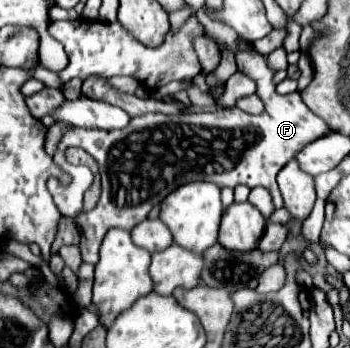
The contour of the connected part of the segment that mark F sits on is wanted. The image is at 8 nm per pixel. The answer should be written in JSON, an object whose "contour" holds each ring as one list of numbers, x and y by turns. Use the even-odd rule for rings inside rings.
{"contour":[[237,53,237,67,259,85,259,95,265,103,261,115,249,115,237,107,213,111,213,113,191,113,161,115,151,113,133,117,127,127,115,131,101,129,69,129,65,131,55,163,67,171,65,151,69,147,85,149,99,163,103,179,103,195,93,211,83,213,83,197,77,195,77,187,61,187,55,177,47,181,47,189,61,215,75,217,81,235,81,255,87,263,99,261,99,247,105,233,111,227,127,229,147,219,147,213,159,205,171,191,189,181,211,181,217,187,263,185,271,191,275,207,283,207,283,199,277,187,277,173,311,141,329,133,323,119,311,113,301,95,277,95,273,82,275,72,267,69,267,57,259,53],[159,145,159,149,157,149],[149,201,149,203,147,203]]}

